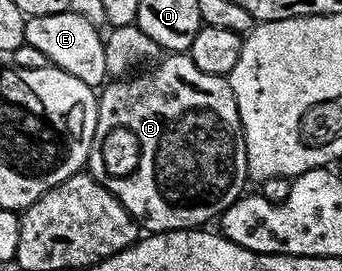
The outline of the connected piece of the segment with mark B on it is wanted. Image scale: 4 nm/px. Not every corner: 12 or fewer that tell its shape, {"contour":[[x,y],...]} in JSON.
{"contour":[[167,53],[98,92],[86,170],[144,232],[249,183],[224,76]]}

